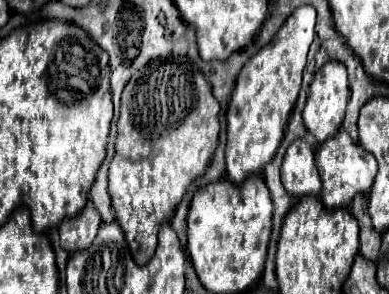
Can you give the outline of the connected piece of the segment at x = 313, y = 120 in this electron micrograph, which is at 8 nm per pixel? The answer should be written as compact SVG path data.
M331 60L331 62L323 64L323 66L315 72L313 82L311 82L311 86L309 86L307 106L305 106L305 110L303 110L305 126L307 126L307 130L317 138L317 142L323 142L323 140L331 138L331 136L341 128L347 102L349 102L347 68L345 68L341 62Z

